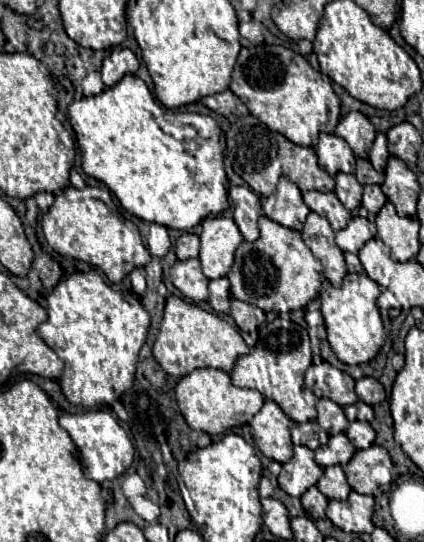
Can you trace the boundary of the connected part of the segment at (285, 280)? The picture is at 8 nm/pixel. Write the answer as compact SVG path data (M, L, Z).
M267 216L259 218L261 236L255 242L241 242L229 272L231 294L237 300L259 306L263 312L295 312L317 298L321 290L323 266L311 254L301 232L285 228Z

